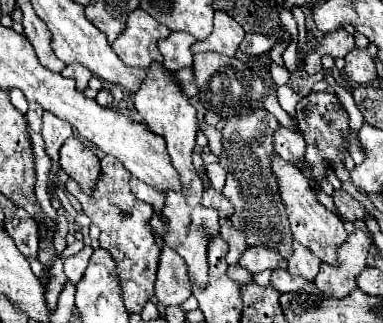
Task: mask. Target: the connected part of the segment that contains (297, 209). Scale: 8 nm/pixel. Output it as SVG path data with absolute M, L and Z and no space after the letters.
M275 157L273 171L279 177L279 191L281 191L281 199L283 199L285 207L287 207L293 239L297 243L301 243L303 247L307 247L323 263L337 265L339 263L337 249L339 249L339 245L343 245L343 241L347 241L347 231L343 227L343 221L315 199L313 191L309 189L309 181L305 179L305 175L295 165L283 161L281 157Z

